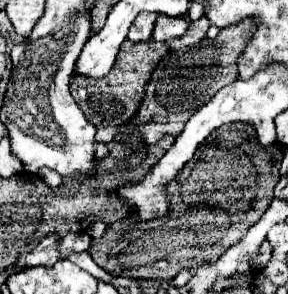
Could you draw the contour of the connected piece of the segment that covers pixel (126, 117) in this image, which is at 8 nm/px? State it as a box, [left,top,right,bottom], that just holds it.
[70,41,168,143]

